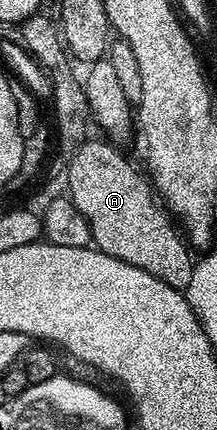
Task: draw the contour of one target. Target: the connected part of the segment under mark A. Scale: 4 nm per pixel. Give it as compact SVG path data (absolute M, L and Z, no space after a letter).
M87 139L66 166L67 185L71 188L69 199L90 222L94 248L113 259L121 259L141 271L149 271L149 275L169 283L169 287L180 291L186 290L189 279L193 279L196 258L191 257L192 250L184 234L177 228L172 214L161 204L152 182L148 178L147 181L143 178L142 171L115 146L118 144L107 139L102 140Z

